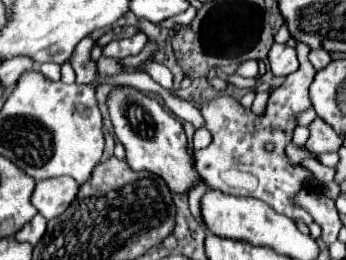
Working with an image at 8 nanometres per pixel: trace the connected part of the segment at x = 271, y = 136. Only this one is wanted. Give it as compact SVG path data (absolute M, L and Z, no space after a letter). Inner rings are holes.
M298 42L296 52L298 52L300 68L294 74L290 74L288 80L270 94L268 106L262 114L254 114L250 108L244 108L236 98L232 98L228 94L220 94L214 100L198 106L198 110L206 122L206 130L210 130L210 134L212 134L212 142L208 148L194 152L194 156L196 156L196 170L202 174L204 182L210 188L220 190L224 194L234 194L234 196L242 194L244 196L244 192L226 186L226 182L222 182L222 178L220 178L220 172L230 170L230 168L246 170L260 180L258 190L250 192L252 198L258 198L258 200L270 204L278 214L284 214L288 218L300 218L304 224L310 224L312 216L304 208L294 204L294 196L300 190L312 188L314 174L308 168L304 168L302 164L300 166L292 164L284 152L284 148L292 142L294 128L298 126L298 122L296 122L298 114L306 112L312 106L310 96L308 96L308 88L310 88L314 74L316 74L314 66L308 62L310 48L302 42ZM266 142L272 142L276 150L266 152L264 150Z

